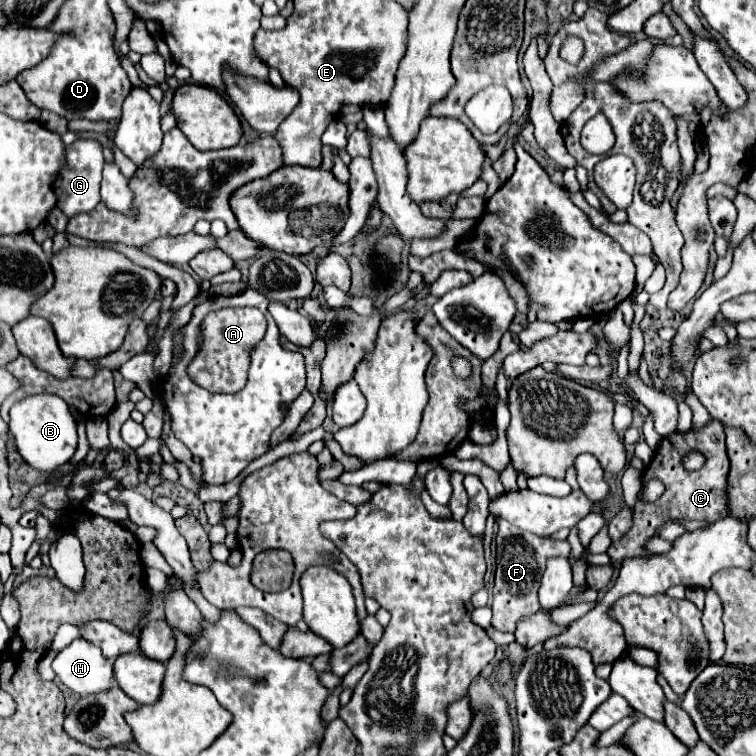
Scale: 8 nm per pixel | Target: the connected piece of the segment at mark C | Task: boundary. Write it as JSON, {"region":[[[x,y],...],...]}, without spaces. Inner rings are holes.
{"region":[[[712,420],[702,430],[690,430],[690,432],[684,432],[684,434],[674,432],[674,434],[666,436],[662,440],[656,456],[652,458],[650,466],[644,472],[644,480],[648,480],[648,478],[662,480],[666,484],[666,492],[652,504],[646,504],[642,500],[636,502],[634,526],[618,542],[612,542],[612,546],[608,548],[608,556],[612,560],[620,560],[620,562],[624,558],[630,558],[630,556],[648,556],[650,552],[644,552],[646,540],[652,538],[670,520],[684,518],[684,520],[716,522],[716,520],[728,516],[730,514],[728,496],[726,496],[728,470],[730,470],[730,462],[728,462],[728,454],[726,454],[724,428],[720,426],[720,422]],[[690,450],[698,450],[706,458],[704,466],[700,470],[692,472],[692,474],[682,466],[682,458]]]}

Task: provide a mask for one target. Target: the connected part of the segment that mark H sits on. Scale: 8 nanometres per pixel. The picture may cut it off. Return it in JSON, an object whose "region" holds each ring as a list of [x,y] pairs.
{"region":[[[78,638],[60,650],[52,668],[56,676],[80,696],[108,692],[114,684],[112,662],[104,658],[98,646],[86,642],[84,638]]]}

